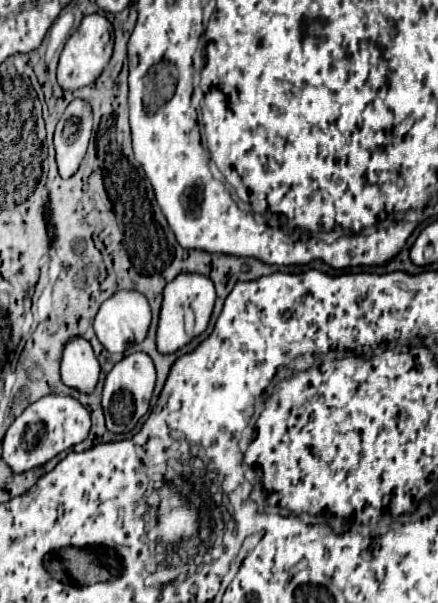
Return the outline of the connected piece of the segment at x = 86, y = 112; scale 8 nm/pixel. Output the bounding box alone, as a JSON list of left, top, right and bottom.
[53,100,93,178]

